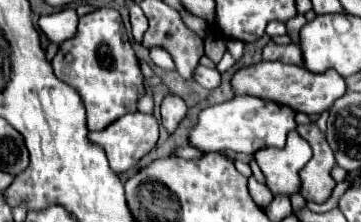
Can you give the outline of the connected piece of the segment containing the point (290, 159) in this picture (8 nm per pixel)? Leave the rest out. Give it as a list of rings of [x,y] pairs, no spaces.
[[[291,131],[283,149],[261,149],[253,157],[261,167],[265,185],[271,193],[291,197],[301,189],[299,171],[313,157],[313,149],[297,131]]]

